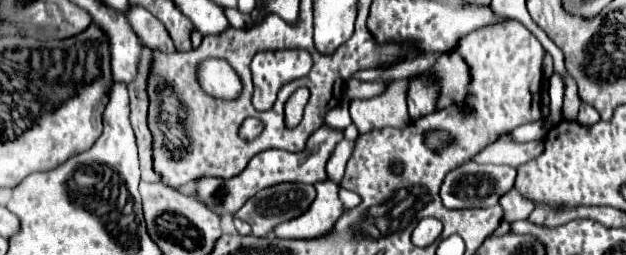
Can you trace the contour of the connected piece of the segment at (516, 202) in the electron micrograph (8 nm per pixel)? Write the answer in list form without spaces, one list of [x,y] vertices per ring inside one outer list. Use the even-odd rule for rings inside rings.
[[[515,187],[510,192],[506,192],[506,196],[502,196],[500,206],[504,208],[506,222],[514,222],[514,220],[524,220],[530,216],[530,212],[534,210],[534,202],[526,200]]]

